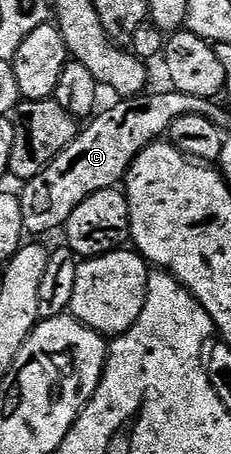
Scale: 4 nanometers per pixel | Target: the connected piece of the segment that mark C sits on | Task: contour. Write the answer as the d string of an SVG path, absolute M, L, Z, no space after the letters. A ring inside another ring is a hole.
M176 90L168 91L157 94L149 92L138 97L128 97L118 101L119 104L115 105L110 112L103 113L104 111L102 111L100 114L94 115L78 131L77 137L55 156L43 171L37 173L24 185L25 193L20 193L19 199L21 213L25 219L26 233L49 232L52 228L60 229L79 202L87 199L92 192L100 192L103 188L114 187L124 177L133 157L148 144L164 137L161 135L167 130L170 131L175 120L187 114L208 115L210 113L208 101L195 96L183 95Z

